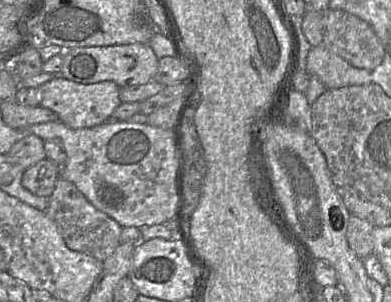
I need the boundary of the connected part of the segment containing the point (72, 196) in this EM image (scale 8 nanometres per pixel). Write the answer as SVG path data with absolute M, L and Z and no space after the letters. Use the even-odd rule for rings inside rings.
M59 177L46 210L56 224L66 245L73 251L82 252L97 260L106 260L120 243L122 227L107 214L98 210L70 181Z

